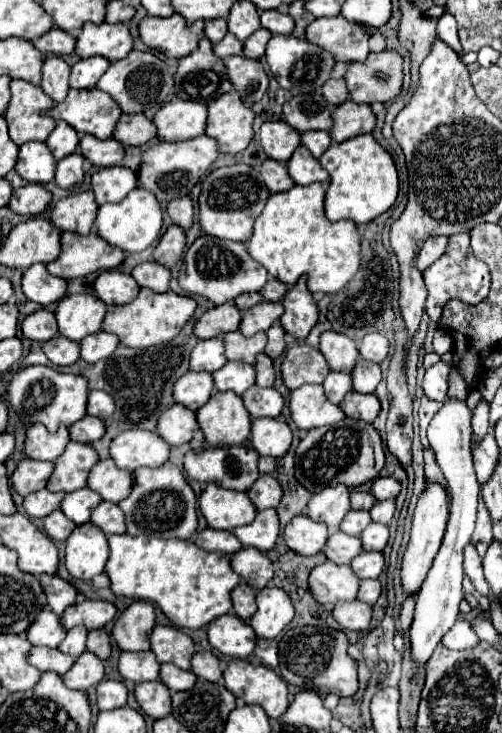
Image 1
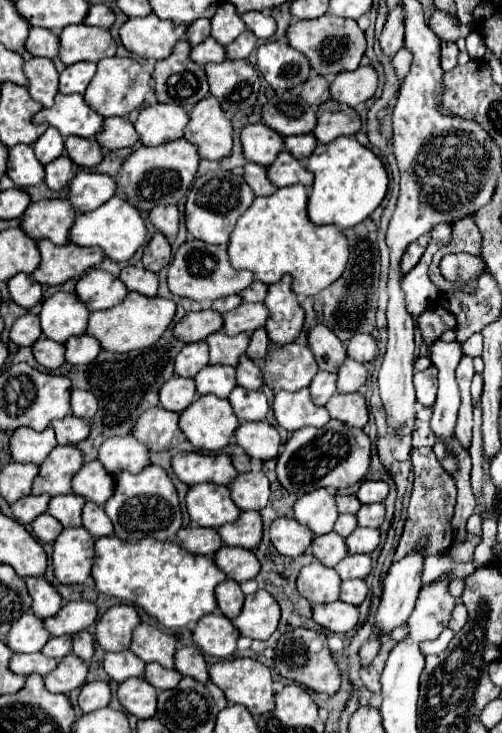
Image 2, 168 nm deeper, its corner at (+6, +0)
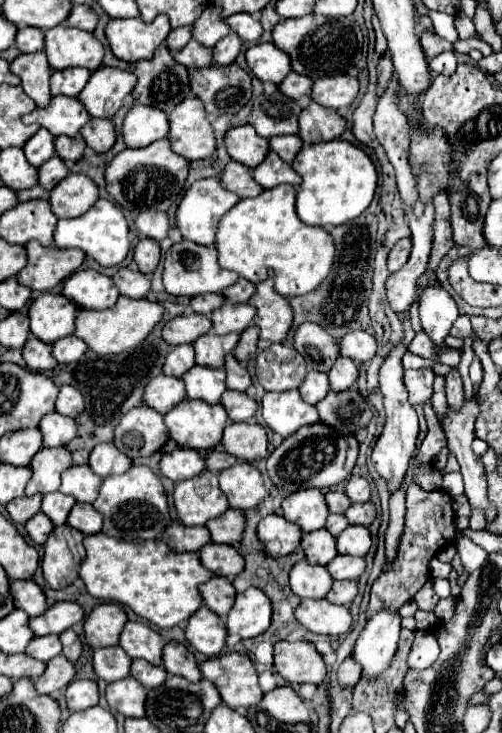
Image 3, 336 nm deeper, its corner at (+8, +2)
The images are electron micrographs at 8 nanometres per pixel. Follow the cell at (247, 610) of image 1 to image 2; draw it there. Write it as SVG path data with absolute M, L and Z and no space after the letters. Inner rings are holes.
M227 579L227 581L223 581L223 583L217 585L215 597L217 597L217 605L219 605L221 613L225 617L229 617L231 621L237 617L237 613L243 607L243 601L245 601L245 595L243 595L239 583L231 581L231 579Z

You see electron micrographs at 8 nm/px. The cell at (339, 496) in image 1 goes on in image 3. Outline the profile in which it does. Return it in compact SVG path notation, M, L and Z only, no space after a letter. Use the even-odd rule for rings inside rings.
M303 489L291 493L283 501L283 517L291 523L297 523L303 533L317 531L325 527L329 509L319 489Z

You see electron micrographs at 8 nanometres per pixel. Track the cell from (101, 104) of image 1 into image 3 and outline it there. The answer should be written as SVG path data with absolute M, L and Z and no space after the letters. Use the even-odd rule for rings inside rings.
M65 95L51 97L51 103L45 109L35 109L33 113L23 115L23 123L39 123L53 137L75 137L89 119L91 117L79 103L79 99L69 99Z

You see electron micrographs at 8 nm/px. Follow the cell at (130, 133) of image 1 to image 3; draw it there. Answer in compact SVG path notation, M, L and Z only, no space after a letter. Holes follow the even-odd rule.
M91 119L79 133L95 153L105 153L115 143L115 127L109 119Z

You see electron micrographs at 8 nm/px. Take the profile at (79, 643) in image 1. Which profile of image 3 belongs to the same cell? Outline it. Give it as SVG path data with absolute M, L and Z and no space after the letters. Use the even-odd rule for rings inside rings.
M47 635L47 637L33 637L29 641L29 647L25 649L25 653L33 655L33 659L41 659L43 663L47 663L49 659L57 657L61 653L61 643L57 635Z

